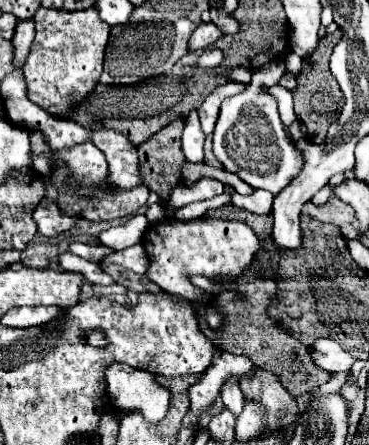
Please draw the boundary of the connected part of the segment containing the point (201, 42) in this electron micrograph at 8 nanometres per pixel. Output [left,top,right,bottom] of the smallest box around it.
[189,23,223,51]

